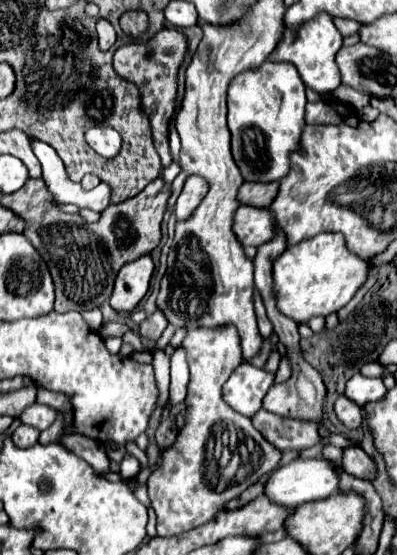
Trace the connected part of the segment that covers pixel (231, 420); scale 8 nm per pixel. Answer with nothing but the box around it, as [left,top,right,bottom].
[146,326,282,537]

